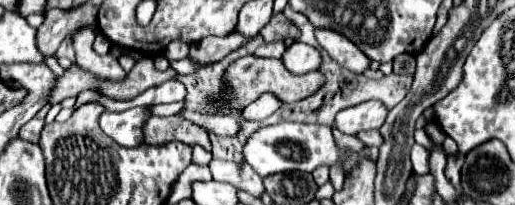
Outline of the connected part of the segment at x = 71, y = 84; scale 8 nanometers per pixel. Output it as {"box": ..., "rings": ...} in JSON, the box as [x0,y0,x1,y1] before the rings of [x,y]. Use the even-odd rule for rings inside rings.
{"box":[48,64,96,104],"rings":[[[76,64],[72,70],[68,70],[64,76],[60,76],[56,80],[56,86],[50,92],[48,102],[50,104],[58,104],[68,96],[78,96],[82,90],[96,90],[96,80],[92,78],[92,74],[86,74],[84,70],[80,70]]]}

